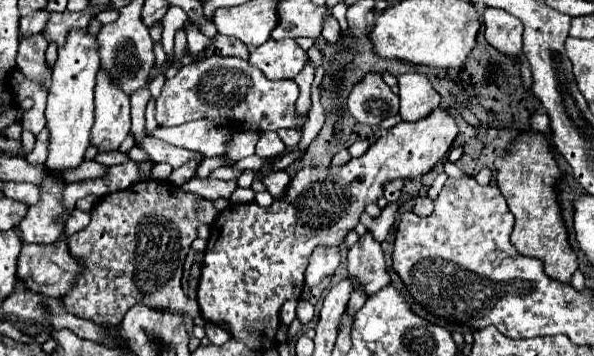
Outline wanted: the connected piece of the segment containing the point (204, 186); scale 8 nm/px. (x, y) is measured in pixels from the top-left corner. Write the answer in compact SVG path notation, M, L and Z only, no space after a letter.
M193 179L191 183L185 183L181 189L185 191L195 191L199 195L203 195L209 201L221 199L221 195L231 195L237 189L237 181L221 181L221 179Z

